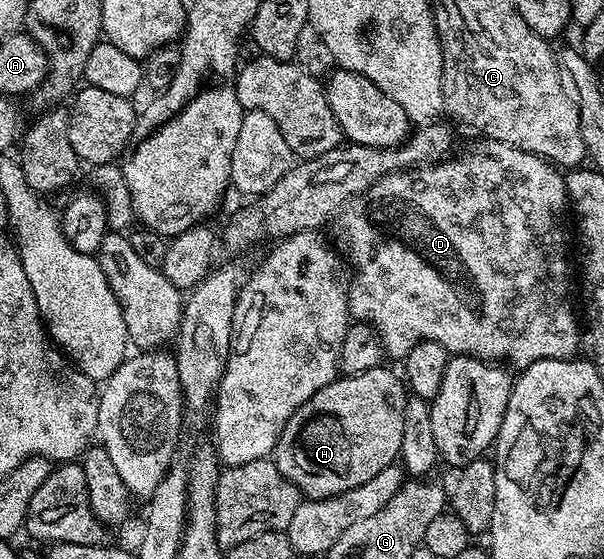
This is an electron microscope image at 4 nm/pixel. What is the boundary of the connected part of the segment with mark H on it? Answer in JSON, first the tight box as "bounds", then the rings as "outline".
{"bounds":[271,364,410,499],"outline":[[[382,364],[367,372],[338,376],[334,382],[315,392],[315,396],[311,396],[311,400],[297,409],[291,420],[287,420],[271,457],[281,475],[306,499],[334,498],[351,488],[359,488],[367,484],[371,476],[379,476],[383,468],[398,461],[410,395],[402,375],[388,370],[387,366]]]}

